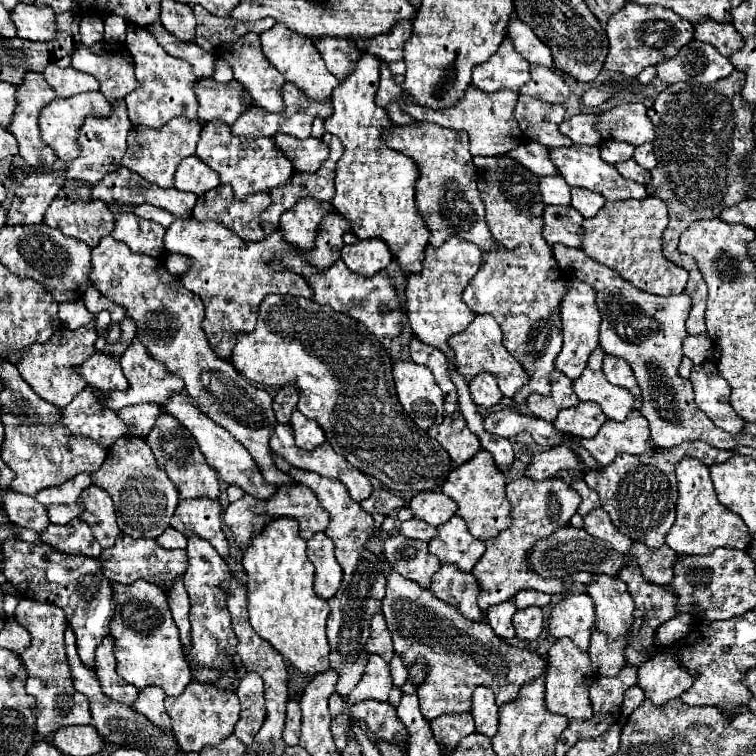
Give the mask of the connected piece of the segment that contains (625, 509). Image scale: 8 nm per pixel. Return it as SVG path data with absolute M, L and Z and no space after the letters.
M703 441L695 443L683 443L671 449L653 449L643 455L629 455L619 453L615 461L601 471L585 473L585 483L599 493L601 507L609 513L615 527L629 535L633 541L641 541L651 549L657 549L665 543L665 535L669 533L673 521L675 521L675 505L677 505L677 477L675 477L675 465L683 461L683 457L695 457L703 461L707 467L715 463L725 463L731 459L735 451L715 449Z

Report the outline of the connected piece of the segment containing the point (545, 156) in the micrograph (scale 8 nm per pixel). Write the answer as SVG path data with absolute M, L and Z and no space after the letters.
M529 141L527 145L519 145L517 149L509 151L507 157L513 159L513 161L523 163L525 169L529 169L529 171L531 171L533 175L537 175L537 177L545 177L545 175L555 175L555 173L559 173L559 171L555 169L553 161L549 159L549 151L547 151L543 145L535 143L535 141Z

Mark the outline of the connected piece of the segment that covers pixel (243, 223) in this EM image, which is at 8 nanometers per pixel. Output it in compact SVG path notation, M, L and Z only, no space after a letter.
M221 185L197 199L193 219L217 221L245 241L261 241L265 237L265 231L259 219L269 203L271 197L267 193L255 193L243 201L237 201L231 187Z

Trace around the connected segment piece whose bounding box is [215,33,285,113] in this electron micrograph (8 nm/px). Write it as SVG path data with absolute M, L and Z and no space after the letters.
M247 33L243 35L237 43L227 43L227 45L219 45L215 49L215 57L223 57L225 61L229 61L229 65L233 67L233 77L245 85L245 89L249 89L251 97L255 99L255 105L263 107L265 111L271 113L283 113L285 105L283 105L283 85L285 85L285 77L273 69L267 61L267 57L263 57L261 45L259 45L259 35L257 33Z

